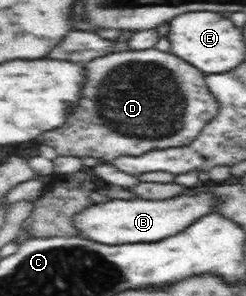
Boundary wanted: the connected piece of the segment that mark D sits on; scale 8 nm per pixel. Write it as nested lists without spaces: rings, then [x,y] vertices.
[[[154,48],[113,51],[85,62],[85,82],[81,83],[79,92],[83,92],[83,104],[73,108],[62,124],[63,128],[44,132],[39,138],[43,145],[55,149],[58,157],[91,156],[111,163],[120,156],[143,155],[153,151],[153,148],[186,147],[191,140],[198,138],[205,124],[211,122],[219,112],[218,101],[210,92],[203,72],[173,53]]]

